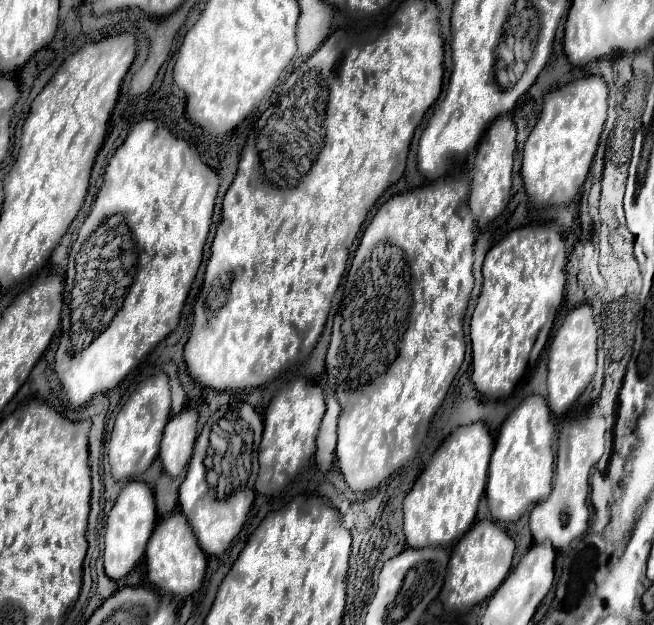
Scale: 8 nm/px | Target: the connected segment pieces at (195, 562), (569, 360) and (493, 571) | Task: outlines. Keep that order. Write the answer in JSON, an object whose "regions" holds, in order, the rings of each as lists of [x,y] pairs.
{"regions":[[[[173,512],[171,516],[163,518],[147,544],[145,552],[145,562],[147,562],[147,578],[149,582],[163,594],[175,594],[175,596],[189,596],[197,592],[203,584],[207,560],[203,550],[197,544],[197,538],[187,522],[187,518],[181,512]]],[[[589,304],[573,308],[555,330],[549,344],[549,376],[547,376],[547,404],[553,414],[565,414],[573,402],[581,396],[595,374],[595,356],[597,356],[597,326],[593,320],[593,310]]],[[[479,520],[471,526],[471,530],[459,540],[455,546],[449,568],[447,568],[447,580],[441,590],[443,604],[449,604],[453,608],[473,608],[475,604],[489,598],[499,584],[507,578],[511,570],[511,560],[515,552],[515,542],[493,522]]]]}

